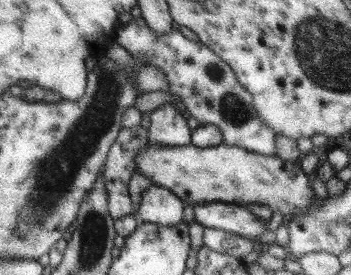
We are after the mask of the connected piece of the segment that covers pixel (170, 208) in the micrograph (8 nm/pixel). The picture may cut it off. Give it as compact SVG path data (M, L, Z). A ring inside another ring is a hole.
M154 184L142 195L138 210L141 221L160 226L176 226L184 220L185 202L171 190Z

